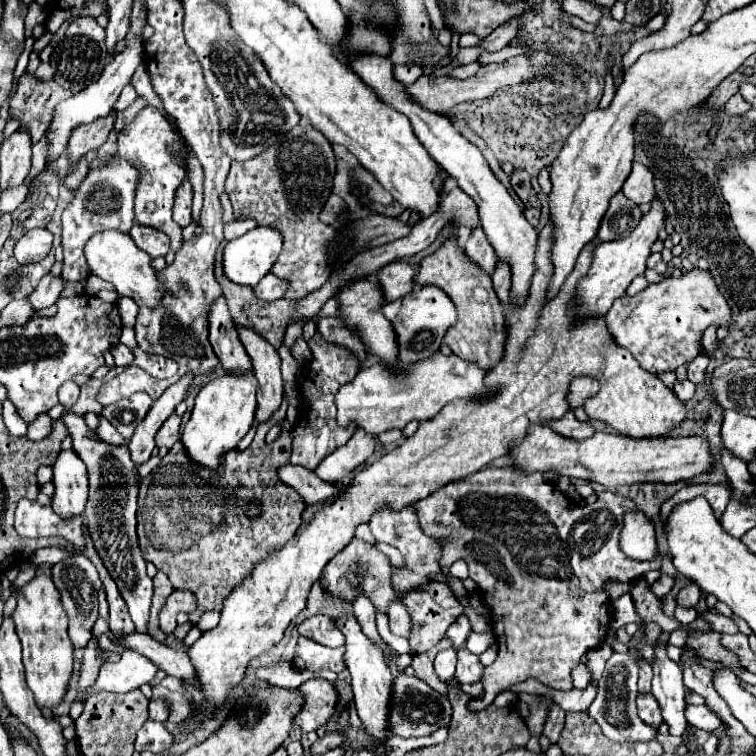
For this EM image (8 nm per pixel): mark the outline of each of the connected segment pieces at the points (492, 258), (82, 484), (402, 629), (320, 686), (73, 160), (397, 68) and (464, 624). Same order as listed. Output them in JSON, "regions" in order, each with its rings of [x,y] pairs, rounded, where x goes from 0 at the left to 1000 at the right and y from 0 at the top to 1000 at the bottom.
{"regions":[[[[635,298],[622,308],[619,319],[616,319],[616,335],[624,345],[630,345],[643,361],[651,361],[656,353],[656,332],[651,329],[651,324],[646,321],[646,316],[640,313],[640,306],[635,303]]],[[[95,594],[79,597],[71,612],[71,665],[69,673],[79,687],[111,679],[116,663],[116,626],[111,610]]],[[[524,795],[524,798],[516,800],[513,819],[516,819],[516,835],[519,835],[521,840],[542,843],[542,816],[540,816],[537,803],[534,803],[529,795]]],[[[426,898],[405,901],[399,909],[394,909],[394,914],[402,917],[405,930],[402,938],[392,946],[392,956],[399,962],[402,970],[421,967],[444,943],[447,914],[437,901]]],[[[146,149],[143,155],[135,155],[130,160],[122,160],[116,165],[106,165],[95,173],[90,187],[90,213],[93,218],[101,218],[116,200],[130,197],[143,184],[143,176],[151,165],[153,149]]],[[[521,86],[519,89],[519,97],[521,97],[521,104],[534,110],[534,112],[542,112],[548,110],[556,99],[563,97],[563,91],[556,91],[556,86]]],[[[608,813],[608,816],[595,827],[593,843],[598,845],[601,856],[606,858],[606,856],[611,856],[611,851],[619,845],[619,840],[622,840],[622,824],[619,824],[616,813]]]]}

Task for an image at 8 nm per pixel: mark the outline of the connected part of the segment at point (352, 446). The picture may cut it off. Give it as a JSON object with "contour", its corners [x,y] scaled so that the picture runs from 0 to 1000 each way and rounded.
{"contour":[[[471,567],[463,583],[434,602],[415,626],[429,636],[450,636],[479,615],[495,599],[495,594],[497,578],[487,578],[487,573],[476,573],[476,567]]]}

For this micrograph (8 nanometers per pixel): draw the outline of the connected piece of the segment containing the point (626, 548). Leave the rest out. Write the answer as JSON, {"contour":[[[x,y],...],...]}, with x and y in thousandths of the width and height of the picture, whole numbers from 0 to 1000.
{"contour":[[[849,676],[828,679],[820,724],[825,731],[831,731],[836,739],[844,742],[857,742],[865,737],[870,726],[865,694]]]}

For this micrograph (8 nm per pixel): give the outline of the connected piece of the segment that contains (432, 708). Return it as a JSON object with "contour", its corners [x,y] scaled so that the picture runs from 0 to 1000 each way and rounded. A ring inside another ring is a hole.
{"contour":[[[526,890],[521,898],[521,919],[516,930],[516,967],[529,975],[558,975],[571,972],[582,962],[593,962],[598,948],[598,935],[590,922],[569,911],[553,896],[540,896],[537,890]]]}

